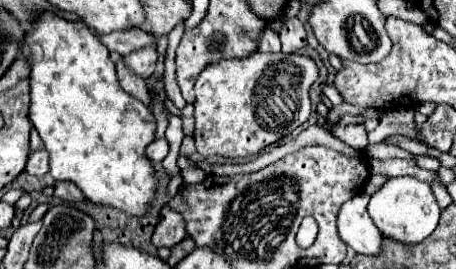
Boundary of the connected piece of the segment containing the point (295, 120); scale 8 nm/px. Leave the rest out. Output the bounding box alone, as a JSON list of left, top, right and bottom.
[193,53,319,159]

